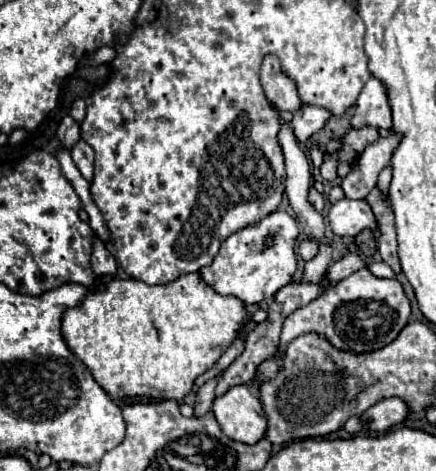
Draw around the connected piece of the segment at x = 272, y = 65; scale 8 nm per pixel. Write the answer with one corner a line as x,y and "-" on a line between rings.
267,56
261,66
261,86
277,110
295,112
303,104
293,78
283,74
279,58

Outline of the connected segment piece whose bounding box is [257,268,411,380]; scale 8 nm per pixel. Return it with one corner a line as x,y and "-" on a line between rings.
363,268
351,274
349,278
335,282
319,298
315,298
313,302
309,302
307,306
295,310
291,316
285,318
279,350
275,356
271,356
259,366
257,378
259,380
275,378
281,366
281,358
285,354
285,346
291,340
295,340
299,334
307,334
307,332
323,334
335,348
351,350
359,354
359,352
371,352
383,348
389,342
393,342
399,336
399,332
407,326
409,316
411,316
411,300
407,298
403,284
395,278
391,280
375,278
367,268

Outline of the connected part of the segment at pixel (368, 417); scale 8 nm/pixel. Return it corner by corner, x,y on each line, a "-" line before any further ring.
387,398
383,402
377,402
369,410
361,414
367,434
387,432
389,428
401,424
407,418
407,406
401,398

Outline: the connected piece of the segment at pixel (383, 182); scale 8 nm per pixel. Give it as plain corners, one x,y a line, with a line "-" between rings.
387,166
387,168
383,168
383,172
379,174
377,186
375,186
375,188
381,192
383,198
387,198
387,186
389,186
389,182
391,182
391,168

